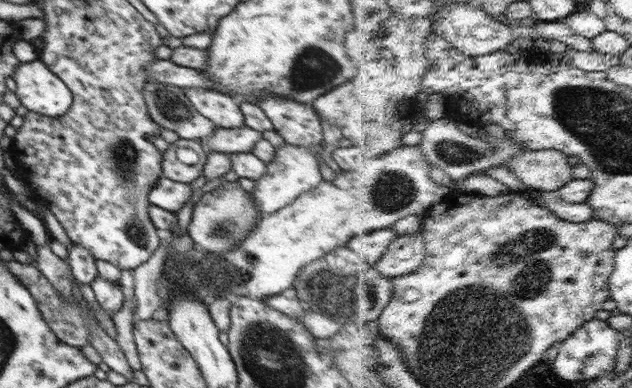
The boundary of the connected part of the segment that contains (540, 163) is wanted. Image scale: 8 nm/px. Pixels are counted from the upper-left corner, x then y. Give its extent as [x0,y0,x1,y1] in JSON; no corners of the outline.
[508,149,576,192]

